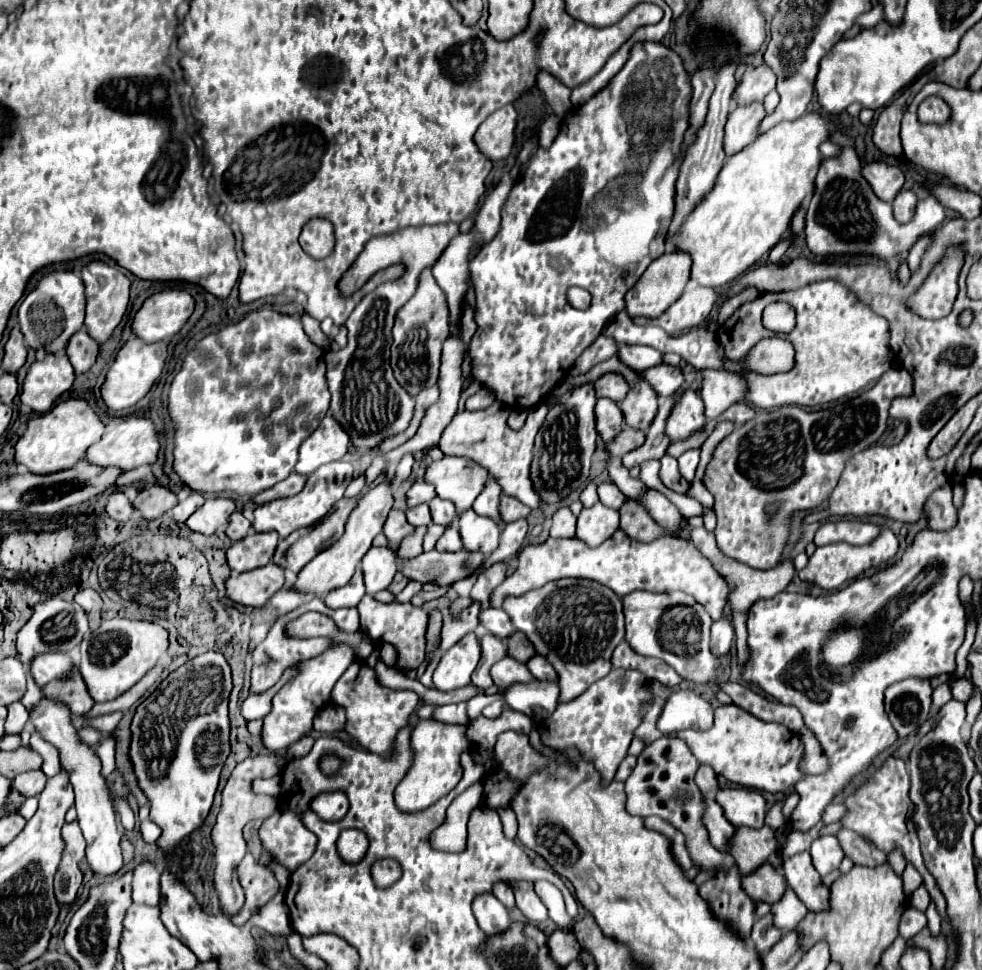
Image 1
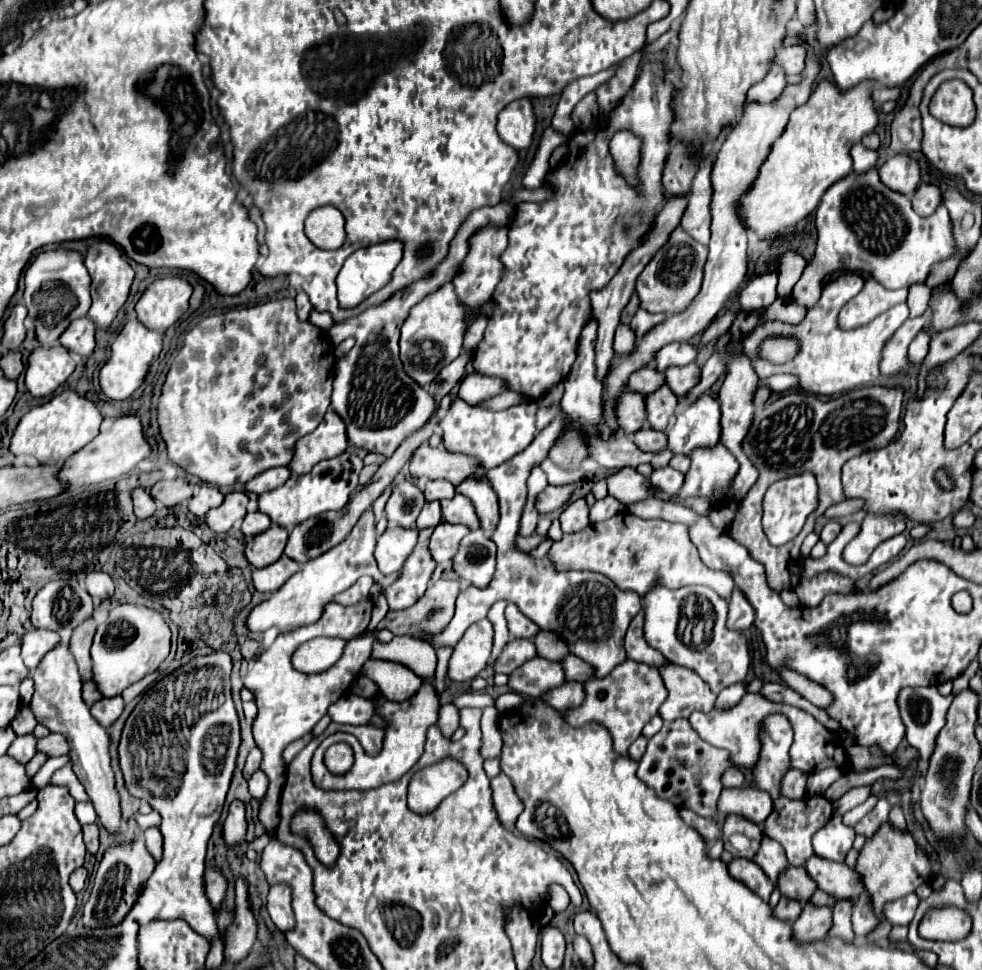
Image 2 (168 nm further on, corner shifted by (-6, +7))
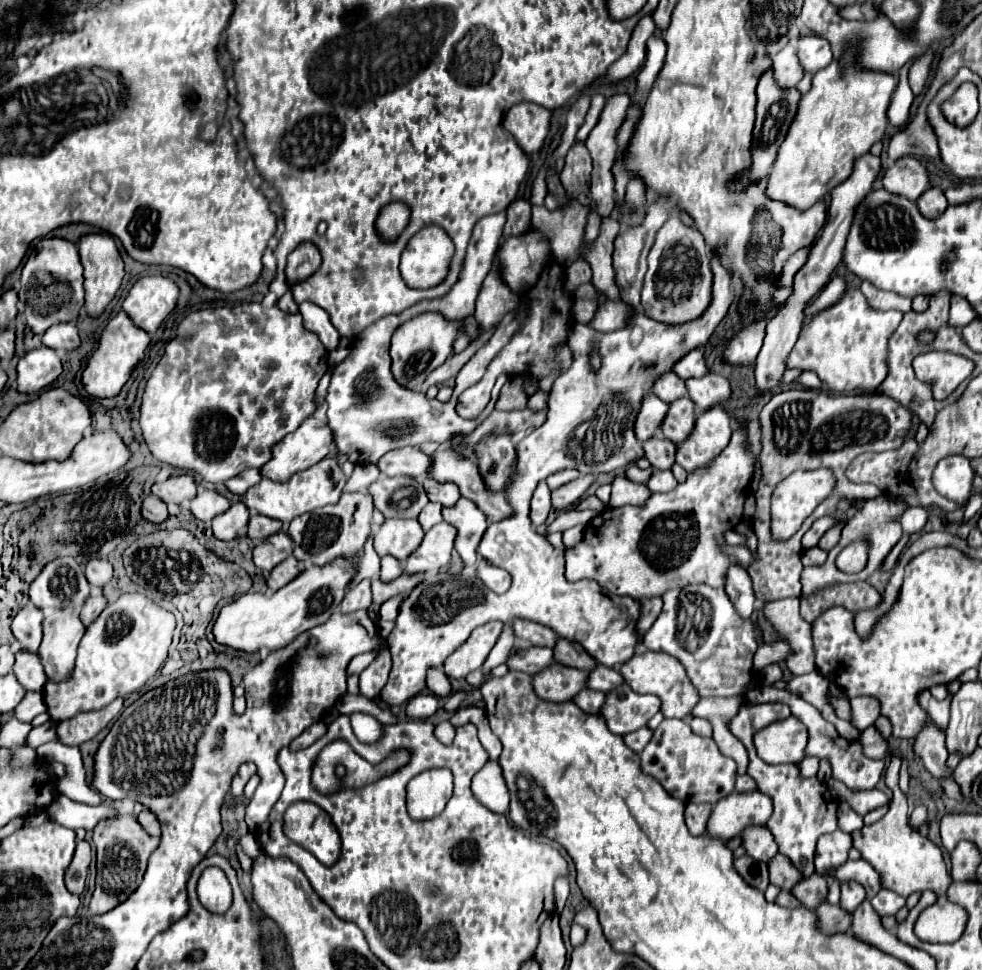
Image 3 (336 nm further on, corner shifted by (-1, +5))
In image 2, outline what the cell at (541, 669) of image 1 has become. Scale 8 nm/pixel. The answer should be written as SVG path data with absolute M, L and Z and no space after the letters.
M572 654L566 660L562 660L562 666L566 668L566 680L586 682L586 680L594 678L594 668L588 662L584 662Z

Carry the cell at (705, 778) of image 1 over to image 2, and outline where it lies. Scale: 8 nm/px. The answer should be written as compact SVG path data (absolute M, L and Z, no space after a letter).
M730 768L730 770L726 770L722 782L726 788L738 788L744 784L744 774L740 772L740 768Z

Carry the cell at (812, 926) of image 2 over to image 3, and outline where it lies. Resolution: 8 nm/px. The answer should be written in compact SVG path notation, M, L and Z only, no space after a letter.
M823 902L821 906L817 906L815 914L817 914L817 928L825 930L825 934L851 930L851 914L841 910L839 906L831 906Z

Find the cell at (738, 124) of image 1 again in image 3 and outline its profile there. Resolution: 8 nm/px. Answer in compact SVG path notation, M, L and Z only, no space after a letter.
M785 46L775 58L773 58L773 80L777 82L777 86L781 88L793 88L801 76L803 76L803 68L797 62L795 56L795 46Z

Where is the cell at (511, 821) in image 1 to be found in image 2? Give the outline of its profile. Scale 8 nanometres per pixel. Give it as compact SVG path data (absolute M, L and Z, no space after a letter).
M500 772L496 778L490 780L490 788L492 788L492 802L502 826L506 830L514 830L516 818L522 814L522 804L520 804L522 800L518 800L510 778L504 772Z

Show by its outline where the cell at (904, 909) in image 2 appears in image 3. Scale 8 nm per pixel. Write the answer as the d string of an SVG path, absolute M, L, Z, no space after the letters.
M879 890L873 896L871 904L879 916L895 916L905 906L905 898L891 890Z

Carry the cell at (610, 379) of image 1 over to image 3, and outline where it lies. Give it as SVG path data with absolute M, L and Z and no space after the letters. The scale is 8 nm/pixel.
M673 372L661 374L657 382L653 382L653 394L657 394L663 402L673 402L681 396L685 396L685 380L677 378Z

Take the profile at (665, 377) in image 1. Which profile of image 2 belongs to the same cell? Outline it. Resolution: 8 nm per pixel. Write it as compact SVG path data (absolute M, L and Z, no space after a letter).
M696 362L682 366L682 368L668 368L666 378L668 378L670 390L676 396L686 396L700 382L700 372L702 368Z

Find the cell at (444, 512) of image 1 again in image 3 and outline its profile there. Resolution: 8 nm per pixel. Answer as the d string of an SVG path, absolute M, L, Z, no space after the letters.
M459 498L455 506L443 508L443 520L457 528L455 550L463 560L463 568L473 566L477 562L477 546L487 530L485 514L471 500Z

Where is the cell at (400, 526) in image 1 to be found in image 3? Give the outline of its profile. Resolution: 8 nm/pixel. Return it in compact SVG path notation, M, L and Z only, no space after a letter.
M409 476L395 478L379 478L369 486L369 494L373 496L375 508L389 518L417 518L419 512L429 502L423 490L423 484Z

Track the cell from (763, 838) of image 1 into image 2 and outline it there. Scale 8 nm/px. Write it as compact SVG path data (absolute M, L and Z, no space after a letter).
M768 836L762 840L762 846L760 846L758 854L754 856L754 862L766 872L766 876L770 876L772 882L776 882L780 872L784 872L788 868L784 848L778 842L770 840Z

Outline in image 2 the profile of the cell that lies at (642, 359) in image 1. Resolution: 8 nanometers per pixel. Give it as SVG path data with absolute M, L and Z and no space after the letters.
M678 342L678 344L668 344L658 352L656 368L658 372L664 372L670 366L686 366L696 360L698 350L690 342Z

